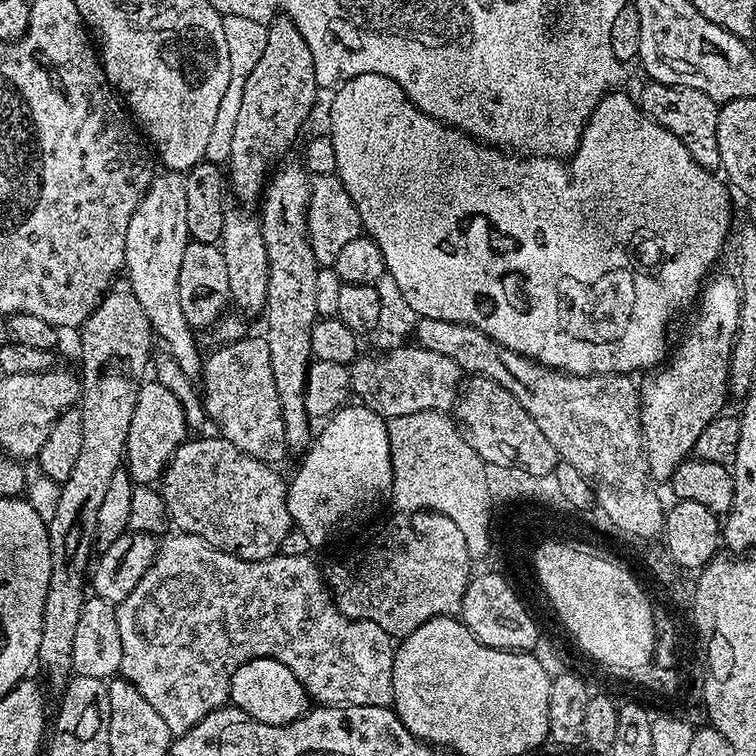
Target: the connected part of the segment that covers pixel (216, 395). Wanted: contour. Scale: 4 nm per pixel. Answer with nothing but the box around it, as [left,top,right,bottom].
[202,335,286,466]

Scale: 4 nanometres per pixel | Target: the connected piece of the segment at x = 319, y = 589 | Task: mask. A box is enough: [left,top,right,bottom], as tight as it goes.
[116,532,394,734]

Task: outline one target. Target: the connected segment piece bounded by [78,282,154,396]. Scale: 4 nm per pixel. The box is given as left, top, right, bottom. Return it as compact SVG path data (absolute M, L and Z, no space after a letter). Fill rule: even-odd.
M120 283L105 293L98 307L84 320L78 332L82 354L81 393L85 396L88 396L88 392L96 392L96 380L104 375L104 363L111 360L116 350L122 346L126 354L144 354L149 350L151 340L154 340L150 322L136 294L128 283Z

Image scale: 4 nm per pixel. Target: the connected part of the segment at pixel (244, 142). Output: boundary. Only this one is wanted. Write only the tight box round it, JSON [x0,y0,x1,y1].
[226,18,318,205]

